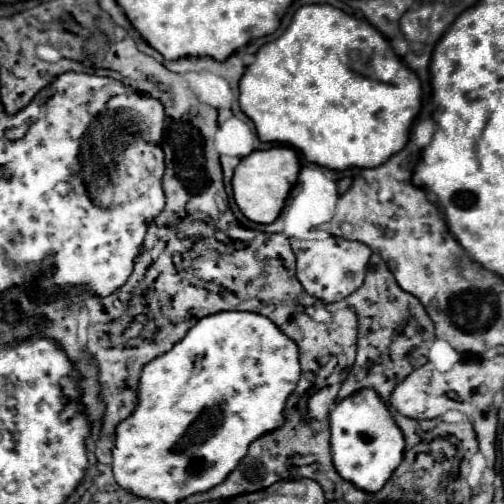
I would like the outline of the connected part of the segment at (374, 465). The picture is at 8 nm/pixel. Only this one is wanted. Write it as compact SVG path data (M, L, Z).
M359 390L329 412L331 456L339 476L363 492L379 492L403 460L405 440L375 390Z

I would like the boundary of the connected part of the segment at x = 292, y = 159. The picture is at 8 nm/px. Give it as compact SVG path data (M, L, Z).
M275 146L269 150L255 150L245 156L235 168L233 176L233 196L239 210L257 224L271 224L277 220L285 206L285 200L295 186L299 176L299 158L291 146Z

